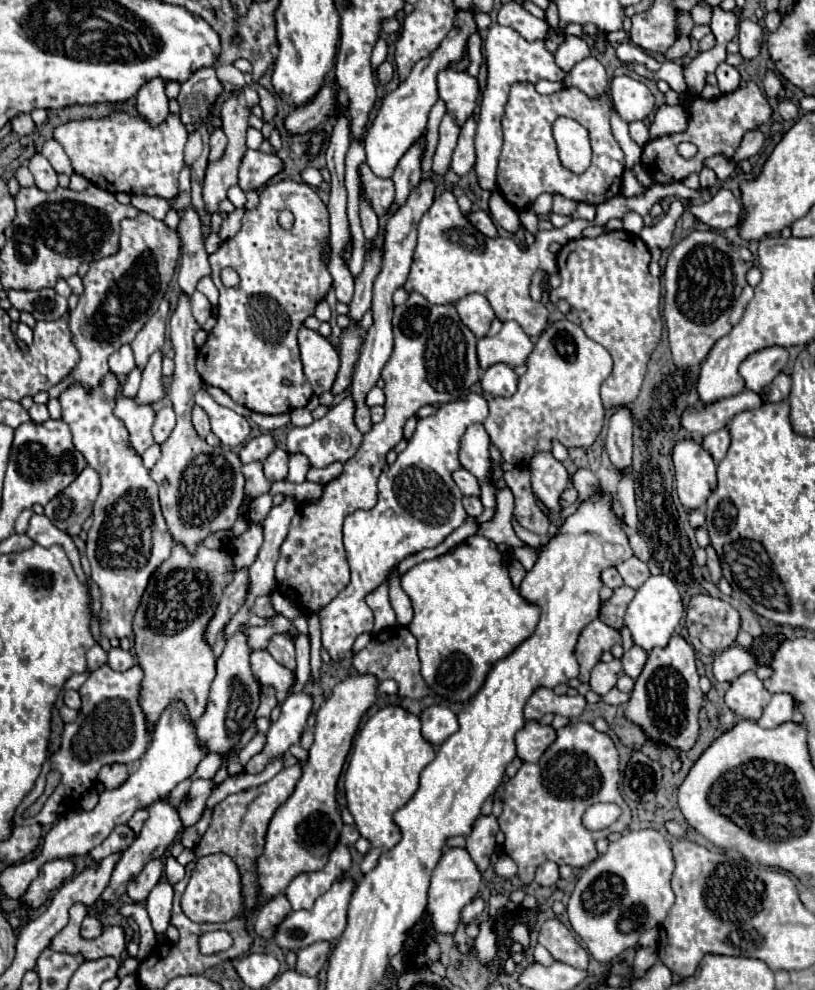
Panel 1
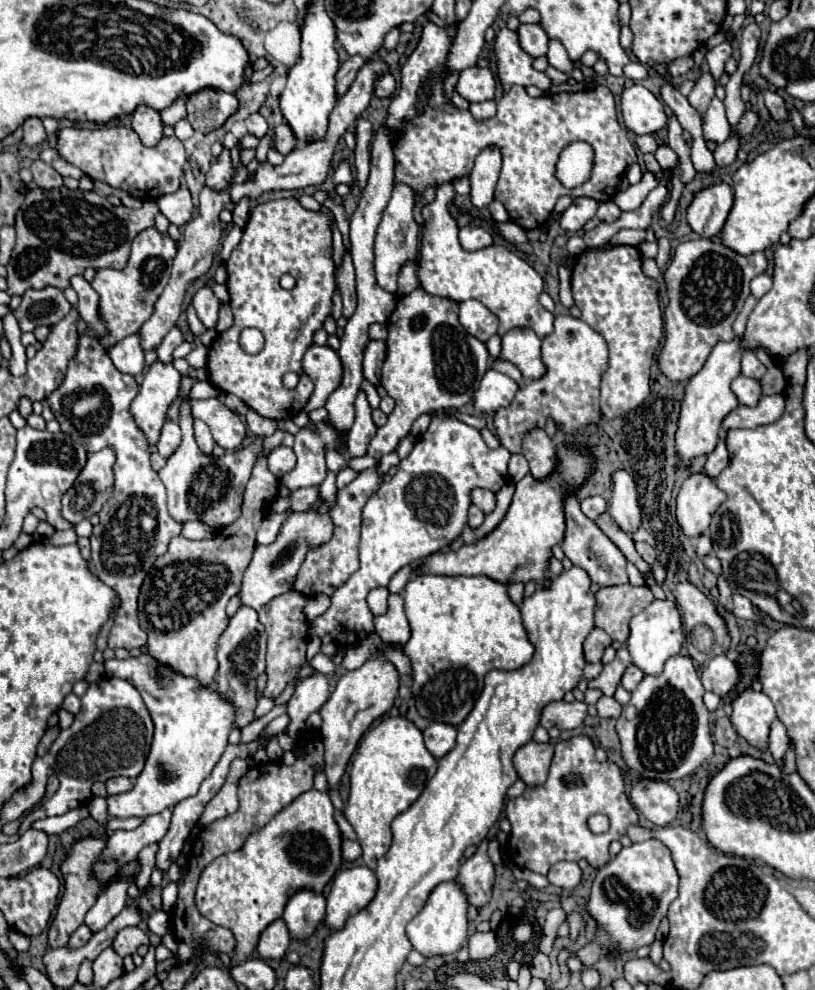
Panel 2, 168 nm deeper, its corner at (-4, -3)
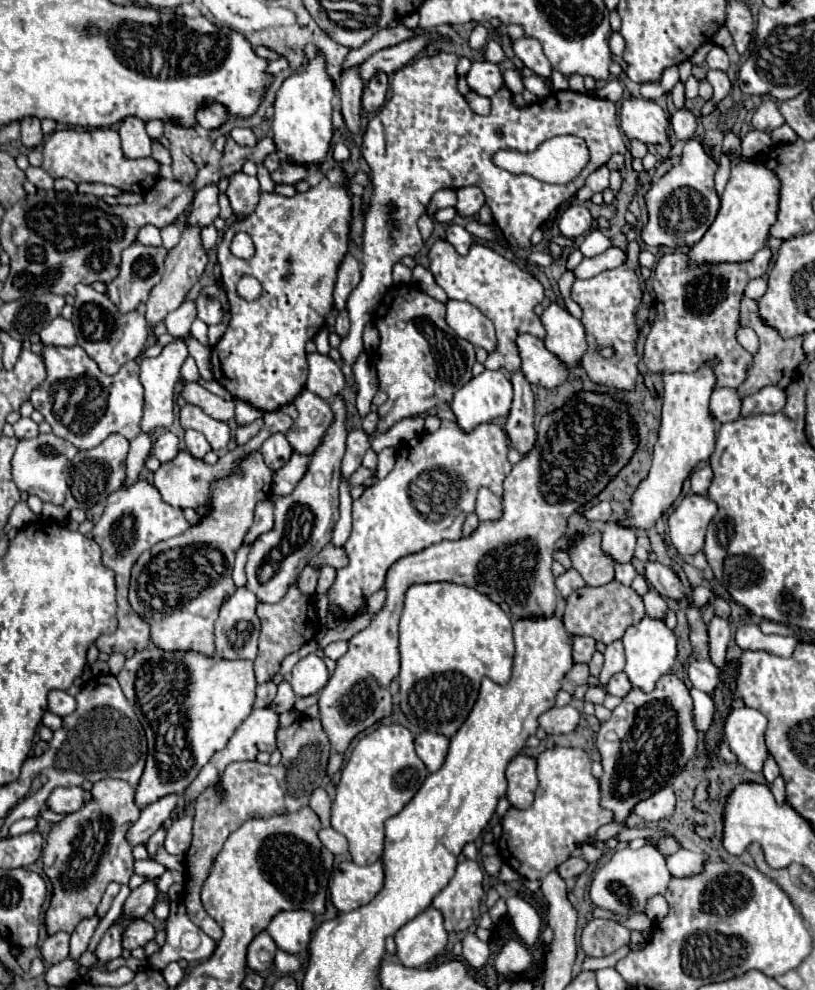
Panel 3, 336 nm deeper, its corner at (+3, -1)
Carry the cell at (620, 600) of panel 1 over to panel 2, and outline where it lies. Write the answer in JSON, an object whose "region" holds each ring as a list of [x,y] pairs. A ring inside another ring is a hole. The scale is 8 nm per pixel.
{"region":[[[629,583],[617,587],[601,587],[595,593],[595,627],[603,629],[613,641],[625,643],[629,637],[629,621],[655,599],[647,585],[633,587]]]}

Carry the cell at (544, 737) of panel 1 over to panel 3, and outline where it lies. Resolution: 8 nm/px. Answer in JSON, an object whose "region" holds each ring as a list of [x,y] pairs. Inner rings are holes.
{"region":[[[516,755],[506,769],[506,779],[508,779],[506,797],[512,803],[512,807],[518,809],[530,807],[534,801],[534,791],[538,787],[536,759],[528,755]]]}

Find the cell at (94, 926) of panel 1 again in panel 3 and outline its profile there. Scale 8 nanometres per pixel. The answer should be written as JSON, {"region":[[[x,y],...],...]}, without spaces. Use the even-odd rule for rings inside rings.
{"region":[[[60,931],[56,935],[50,935],[44,941],[44,945],[42,945],[42,957],[44,957],[44,961],[48,961],[52,965],[64,961],[68,957],[68,949],[70,949],[68,941],[70,941],[70,935],[64,933],[64,931]]]}

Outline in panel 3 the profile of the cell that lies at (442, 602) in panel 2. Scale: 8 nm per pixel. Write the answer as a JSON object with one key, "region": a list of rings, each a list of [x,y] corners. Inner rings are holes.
{"region":[[[446,581],[416,583],[408,587],[404,611],[400,617],[400,709],[412,725],[420,725],[426,731],[452,737],[466,721],[476,701],[482,677],[490,677],[500,685],[510,681],[512,657],[512,619],[484,593],[468,585]]]}

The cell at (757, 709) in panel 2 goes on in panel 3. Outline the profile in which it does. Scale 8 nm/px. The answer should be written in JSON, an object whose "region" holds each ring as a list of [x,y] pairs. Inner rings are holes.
{"region":[[[752,707],[732,709],[724,723],[724,737],[732,753],[750,771],[762,771],[762,763],[768,755],[764,745],[766,723],[766,717]]]}

